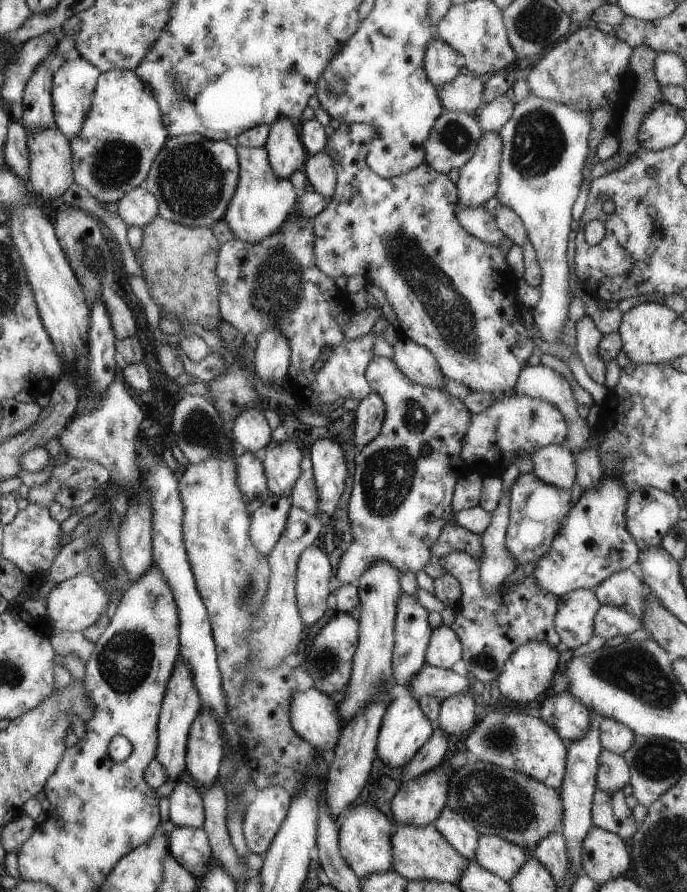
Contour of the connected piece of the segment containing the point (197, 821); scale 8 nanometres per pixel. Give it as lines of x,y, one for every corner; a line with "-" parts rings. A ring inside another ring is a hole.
180,780
170,794
170,812
168,816
175,826
203,828
205,822
205,809
202,796
196,788
188,782

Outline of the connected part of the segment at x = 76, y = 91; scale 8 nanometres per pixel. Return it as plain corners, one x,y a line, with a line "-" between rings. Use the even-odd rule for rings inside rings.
75,54
68,57
67,61
58,68
58,72
53,75
51,96
56,116
56,127
69,140
76,138
76,134
80,134
80,128
92,108
92,98
94,98
100,76
100,70
96,66

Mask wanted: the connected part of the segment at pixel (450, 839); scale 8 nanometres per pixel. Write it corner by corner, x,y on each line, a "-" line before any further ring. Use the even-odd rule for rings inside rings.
446,806
433,826
442,837
456,850
460,856
473,861
476,859
479,833
469,824
461,812
456,812

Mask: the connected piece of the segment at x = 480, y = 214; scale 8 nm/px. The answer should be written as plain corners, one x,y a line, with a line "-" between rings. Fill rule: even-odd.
457,205
456,219
461,226
464,226
464,230
482,240
484,244
492,244
498,248
501,240
506,237
496,226
496,220
488,213
485,206
462,208

